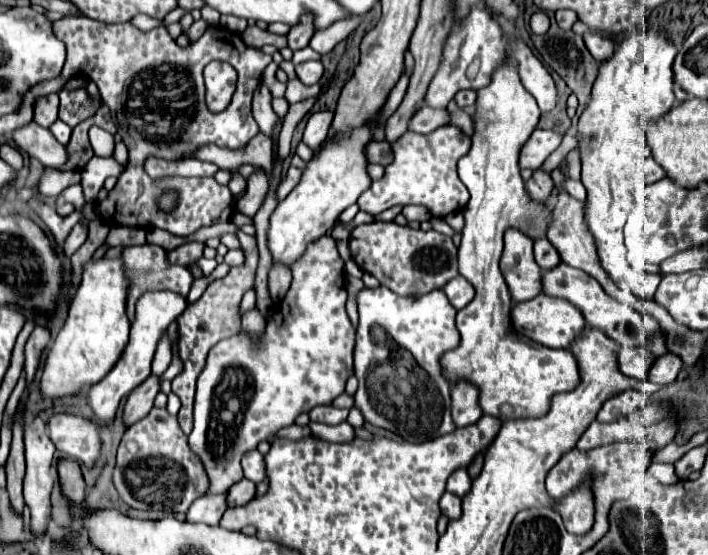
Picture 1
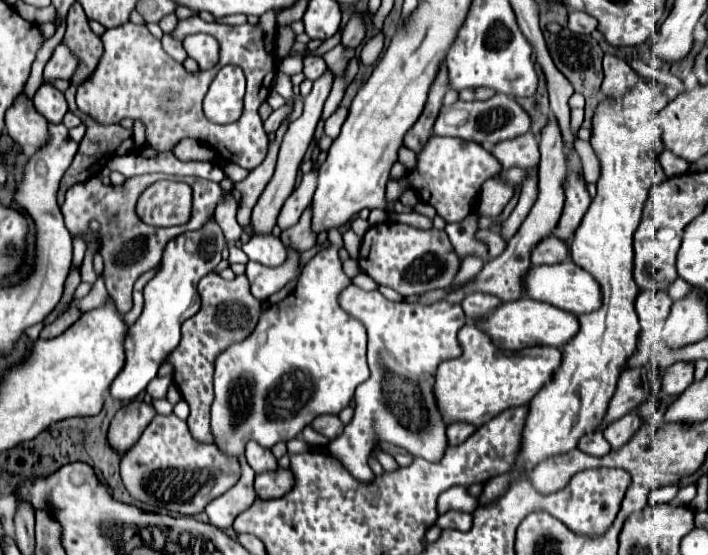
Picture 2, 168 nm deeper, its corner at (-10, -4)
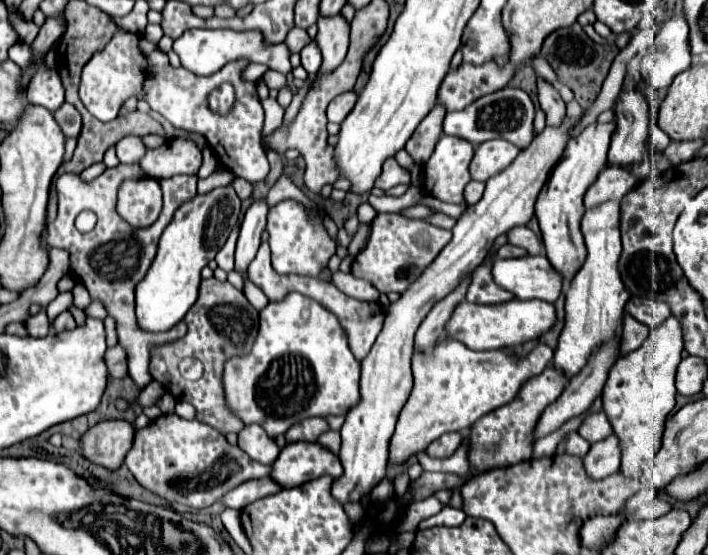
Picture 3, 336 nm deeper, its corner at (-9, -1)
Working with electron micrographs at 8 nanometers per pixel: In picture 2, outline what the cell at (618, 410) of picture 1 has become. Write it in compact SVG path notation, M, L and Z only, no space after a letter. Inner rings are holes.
M628 413L628 415L624 415L622 419L618 419L618 421L614 421L612 425L608 425L606 429L604 429L604 437L606 437L606 441L610 443L610 451L618 451L622 445L626 445L630 439L632 439L632 435L638 431L642 427L642 419L636 415L636 413Z

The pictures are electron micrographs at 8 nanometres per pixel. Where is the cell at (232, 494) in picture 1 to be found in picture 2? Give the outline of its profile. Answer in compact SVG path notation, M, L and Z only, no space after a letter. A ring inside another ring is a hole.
M278 467L274 473L256 475L254 487L260 499L276 499L286 495L294 487L294 475L290 469Z

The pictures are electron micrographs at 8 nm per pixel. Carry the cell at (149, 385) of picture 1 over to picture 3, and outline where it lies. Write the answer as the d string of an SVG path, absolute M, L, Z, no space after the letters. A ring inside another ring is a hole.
M105 420L89 428L79 452L109 470L117 470L135 440L135 426L127 420Z

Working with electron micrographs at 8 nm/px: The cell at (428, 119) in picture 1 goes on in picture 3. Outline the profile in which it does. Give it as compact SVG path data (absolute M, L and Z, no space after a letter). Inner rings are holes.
M507 86L493 94L481 96L479 100L475 100L471 106L467 106L461 112L457 112L457 110L447 112L445 122L443 122L443 132L465 138L475 146L481 142L487 142L491 138L505 138L505 140L513 142L515 146L525 148L533 140L533 116L535 116L535 108L533 108L529 94L523 92L521 88Z

